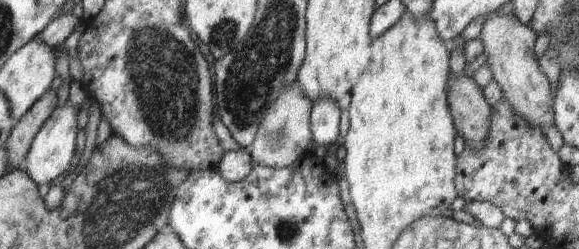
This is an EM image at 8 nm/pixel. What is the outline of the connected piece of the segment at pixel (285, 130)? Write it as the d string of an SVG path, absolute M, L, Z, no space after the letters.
M296 83L282 86L278 98L274 100L274 104L270 104L268 112L264 115L264 120L256 132L256 138L248 146L254 164L268 166L268 168L286 168L306 154L314 140L310 130L312 107L310 98L302 94L302 90Z

